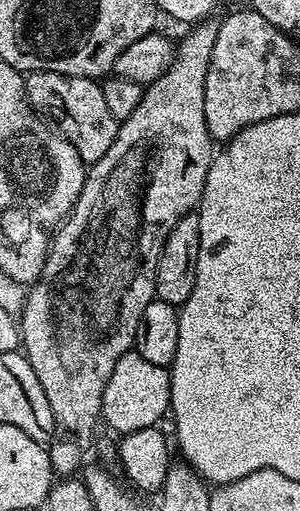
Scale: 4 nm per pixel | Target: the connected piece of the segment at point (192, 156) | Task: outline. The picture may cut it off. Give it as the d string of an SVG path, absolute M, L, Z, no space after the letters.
M205 20L195 23L189 30L192 31L175 47L172 63L165 67L162 76L158 76L144 86L144 95L142 100L138 100L138 108L134 108L134 112L130 112L130 116L126 116L126 120L117 125L114 144L110 144L110 148L106 148L106 156L91 163L82 192L74 204L71 214L60 223L55 231L39 279L31 283L29 290L32 291L29 292L28 299L24 302L24 315L21 313L18 318L26 357L46 392L46 400L50 400L50 408L56 417L57 427L72 436L90 433L96 426L96 418L98 422L101 417L102 392L110 380L110 372L114 372L114 364L118 364L121 356L135 347L136 333L138 324L142 320L142 312L146 312L146 304L150 304L156 298L156 269L158 260L162 256L162 248L170 236L172 226L199 207L200 197L206 184L206 176L210 172L210 164L214 157L214 149L212 150L214 140L210 136L206 124L206 72L210 68L210 52L214 52L218 25L215 21Z

